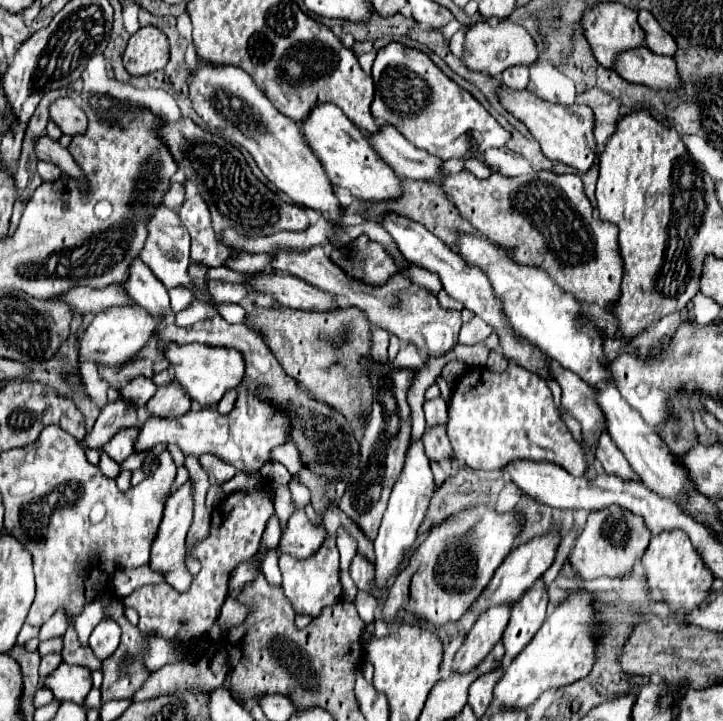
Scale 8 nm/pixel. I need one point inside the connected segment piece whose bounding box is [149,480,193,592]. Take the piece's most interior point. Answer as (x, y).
(168, 550)

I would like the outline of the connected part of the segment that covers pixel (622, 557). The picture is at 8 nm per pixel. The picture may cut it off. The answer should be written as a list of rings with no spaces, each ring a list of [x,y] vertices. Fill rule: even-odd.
[[[609,506],[603,510],[589,512],[585,530],[577,538],[577,544],[569,560],[573,570],[585,580],[595,580],[601,576],[617,578],[631,572],[637,556],[641,558],[645,554],[649,542],[651,542],[651,530],[645,526],[645,520],[641,516],[635,516],[619,506]]]

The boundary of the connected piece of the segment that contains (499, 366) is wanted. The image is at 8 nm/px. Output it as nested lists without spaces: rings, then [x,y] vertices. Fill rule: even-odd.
[[[491,351],[486,363],[489,370],[499,372],[505,370],[507,366],[508,362],[501,354]]]

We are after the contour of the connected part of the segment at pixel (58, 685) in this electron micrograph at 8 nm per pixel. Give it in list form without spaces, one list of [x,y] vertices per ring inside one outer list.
[[[63,662],[53,674],[47,676],[45,686],[53,690],[53,696],[61,702],[69,700],[75,704],[83,704],[85,696],[91,690],[91,670],[77,664]]]

